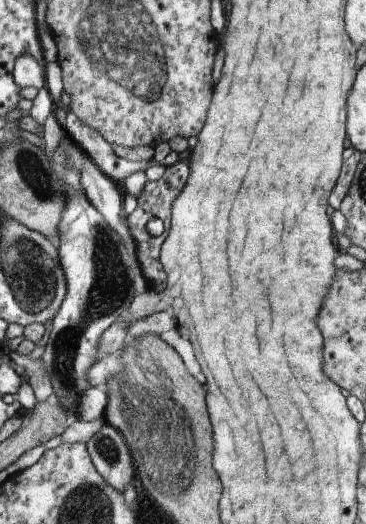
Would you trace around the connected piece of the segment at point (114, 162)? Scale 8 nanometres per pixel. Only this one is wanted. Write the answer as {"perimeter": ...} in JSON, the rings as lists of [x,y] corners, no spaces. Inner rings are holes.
{"perimeter":[[[71,110],[67,115],[64,129],[73,142],[92,159],[104,174],[120,185],[132,174],[147,171],[154,162],[130,161],[117,156],[113,150],[113,144],[108,142],[95,127],[87,124],[86,121]]]}

